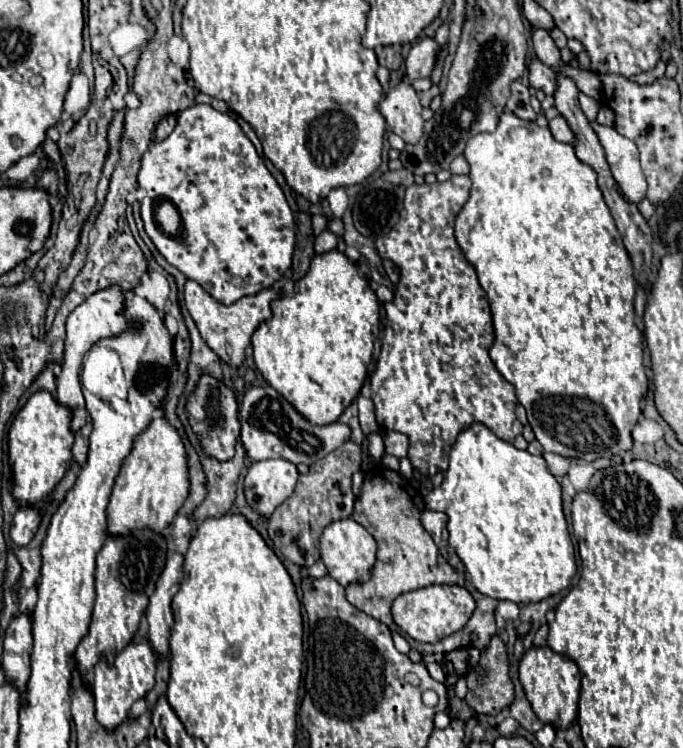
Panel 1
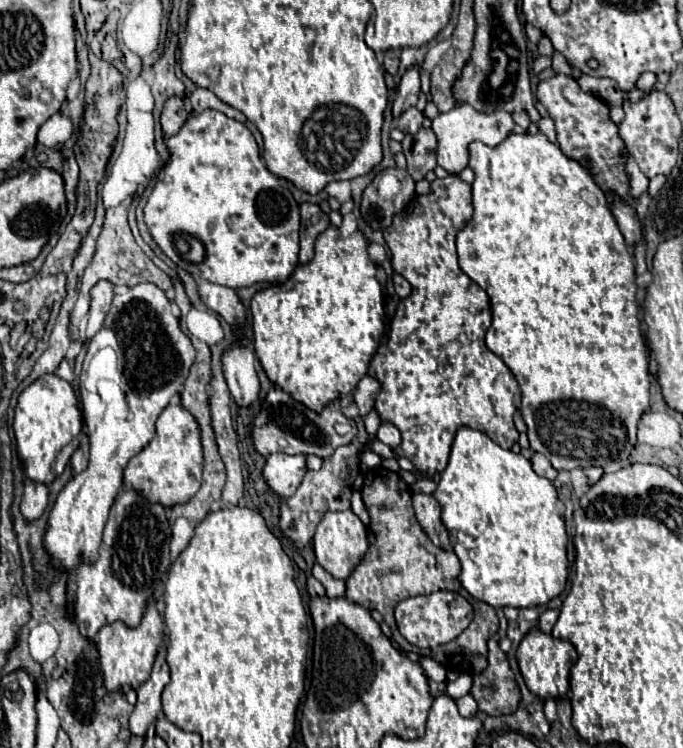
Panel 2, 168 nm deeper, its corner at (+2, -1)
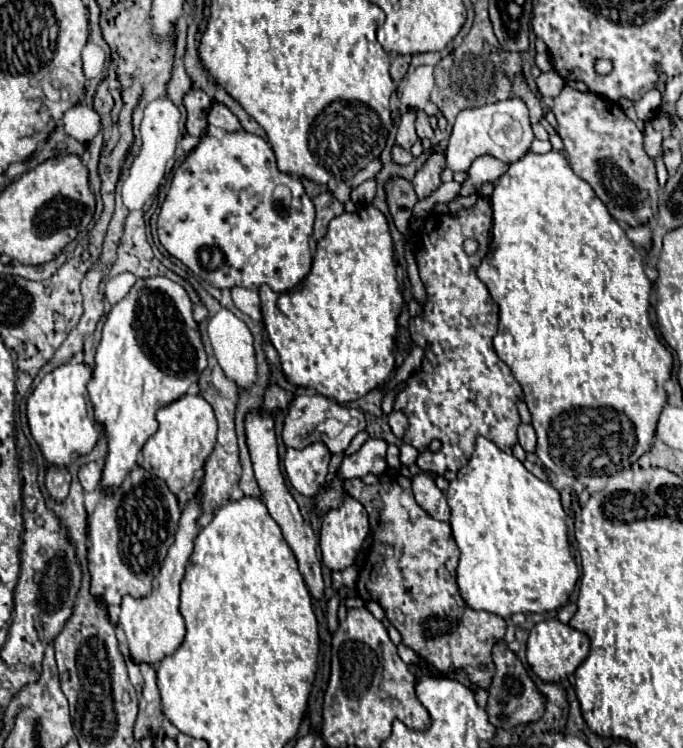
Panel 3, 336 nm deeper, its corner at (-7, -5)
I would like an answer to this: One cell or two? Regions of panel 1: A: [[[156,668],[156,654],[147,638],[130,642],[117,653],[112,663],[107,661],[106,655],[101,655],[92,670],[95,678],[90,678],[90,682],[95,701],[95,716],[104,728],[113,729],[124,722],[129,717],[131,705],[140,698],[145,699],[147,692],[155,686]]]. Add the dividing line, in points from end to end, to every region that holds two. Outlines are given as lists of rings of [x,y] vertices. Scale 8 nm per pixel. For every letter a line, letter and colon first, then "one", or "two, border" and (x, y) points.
A: one

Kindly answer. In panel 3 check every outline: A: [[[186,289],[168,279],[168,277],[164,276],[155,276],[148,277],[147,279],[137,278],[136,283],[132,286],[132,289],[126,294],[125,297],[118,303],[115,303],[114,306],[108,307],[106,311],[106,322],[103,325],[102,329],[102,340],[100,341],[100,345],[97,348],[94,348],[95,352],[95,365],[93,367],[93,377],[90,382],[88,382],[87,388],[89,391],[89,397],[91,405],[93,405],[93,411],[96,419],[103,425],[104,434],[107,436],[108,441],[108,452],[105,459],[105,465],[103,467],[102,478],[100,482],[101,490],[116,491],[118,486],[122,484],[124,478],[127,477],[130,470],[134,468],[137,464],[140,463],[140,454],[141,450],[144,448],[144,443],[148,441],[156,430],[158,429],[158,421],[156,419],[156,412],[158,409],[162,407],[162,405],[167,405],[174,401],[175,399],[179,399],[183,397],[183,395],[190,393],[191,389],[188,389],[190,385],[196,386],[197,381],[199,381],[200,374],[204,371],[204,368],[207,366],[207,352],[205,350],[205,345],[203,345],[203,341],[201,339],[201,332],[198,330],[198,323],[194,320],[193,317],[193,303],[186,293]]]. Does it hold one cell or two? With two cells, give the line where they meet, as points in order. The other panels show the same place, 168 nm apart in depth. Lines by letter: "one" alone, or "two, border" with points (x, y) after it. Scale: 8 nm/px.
A: one

